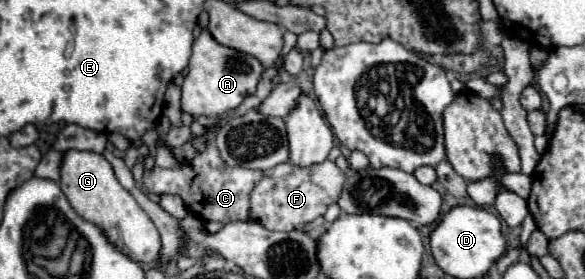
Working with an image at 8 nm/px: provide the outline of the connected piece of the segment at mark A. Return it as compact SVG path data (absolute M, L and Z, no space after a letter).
M203 30L193 44L189 74L181 86L181 108L191 116L223 116L227 110L235 110L247 96L255 94L263 70L263 64L255 56L221 46L207 30Z

